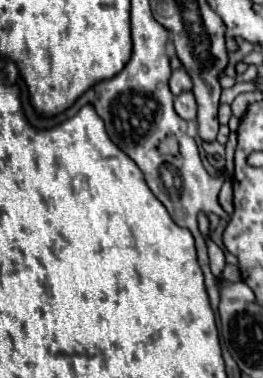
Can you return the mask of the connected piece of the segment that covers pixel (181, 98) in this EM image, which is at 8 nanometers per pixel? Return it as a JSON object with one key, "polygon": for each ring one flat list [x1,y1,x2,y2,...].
{"polygon":[[182,92,174,96,174,110,182,120,194,120,196,118,196,102,192,92]]}

